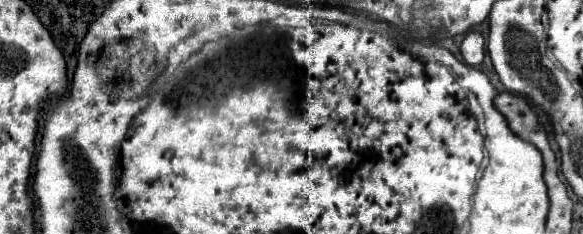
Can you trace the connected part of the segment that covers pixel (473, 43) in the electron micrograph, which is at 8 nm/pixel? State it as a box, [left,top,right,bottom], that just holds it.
[461,30,485,66]

